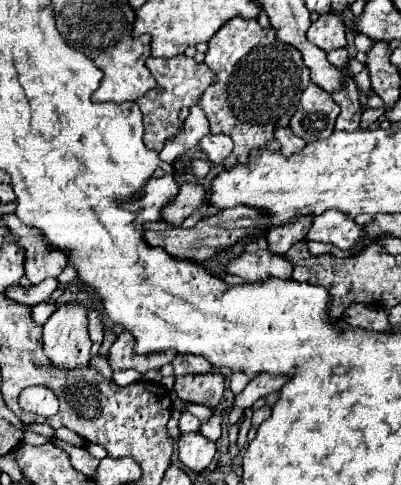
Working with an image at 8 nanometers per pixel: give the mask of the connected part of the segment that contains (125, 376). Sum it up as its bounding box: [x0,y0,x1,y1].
[114,370,142,386]

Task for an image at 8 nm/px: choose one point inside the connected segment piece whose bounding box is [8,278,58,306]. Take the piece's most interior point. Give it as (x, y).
(35, 294)

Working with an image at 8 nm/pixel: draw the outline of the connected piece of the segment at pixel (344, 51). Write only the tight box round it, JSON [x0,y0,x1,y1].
[328,48,350,68]

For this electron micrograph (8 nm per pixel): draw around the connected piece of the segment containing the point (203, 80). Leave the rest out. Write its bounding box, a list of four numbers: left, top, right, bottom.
[138,54,214,152]

